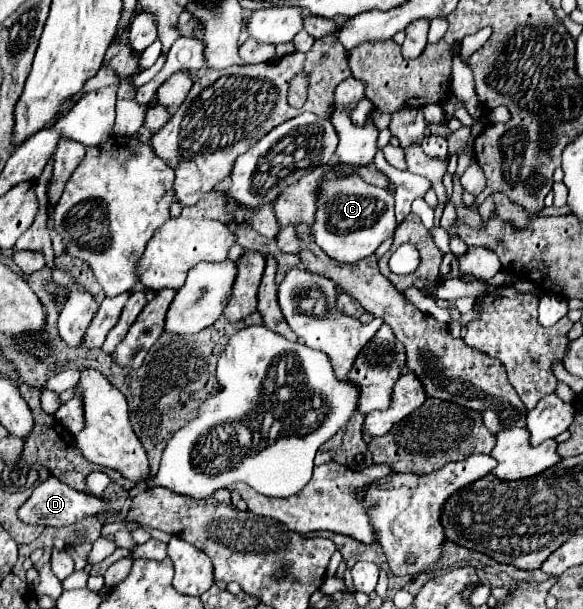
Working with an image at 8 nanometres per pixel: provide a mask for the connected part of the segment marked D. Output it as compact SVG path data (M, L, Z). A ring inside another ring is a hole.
M49 476L49 480L41 482L31 498L23 504L23 508L17 510L19 520L23 520L25 524L43 524L43 526L69 526L69 524L77 524L81 520L93 518L97 516L101 510L105 510L105 506L109 506L109 500L105 498L97 498L97 496L89 496L85 492L77 492L73 488L69 488L67 484L55 480L55 476Z

